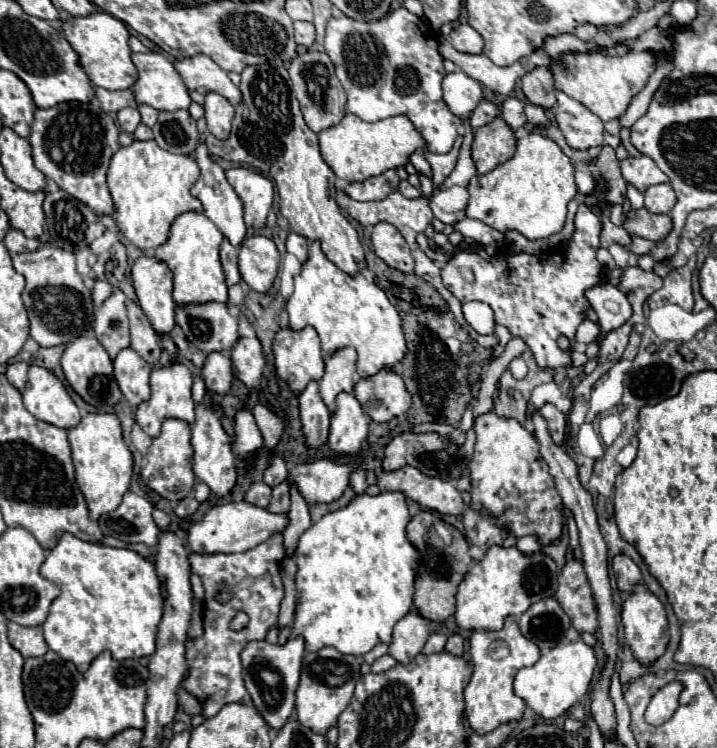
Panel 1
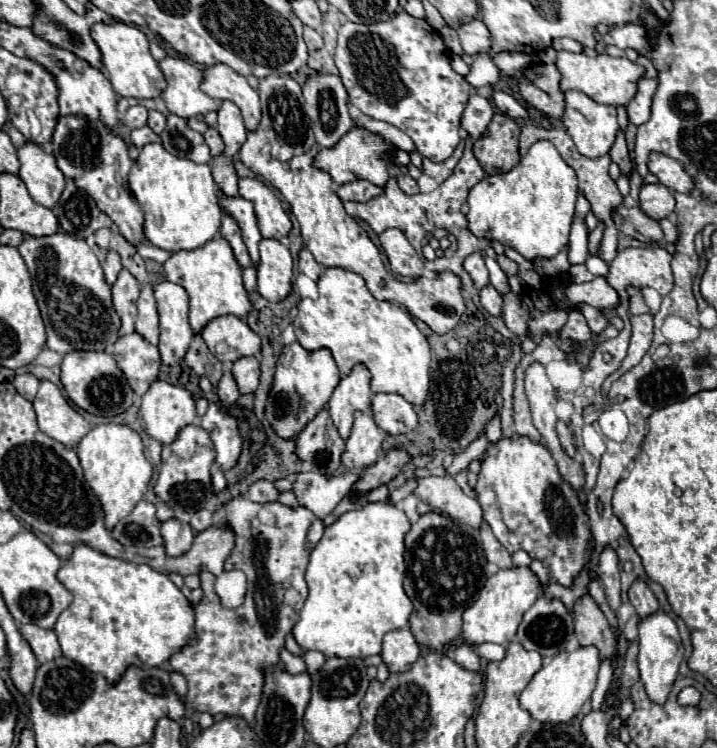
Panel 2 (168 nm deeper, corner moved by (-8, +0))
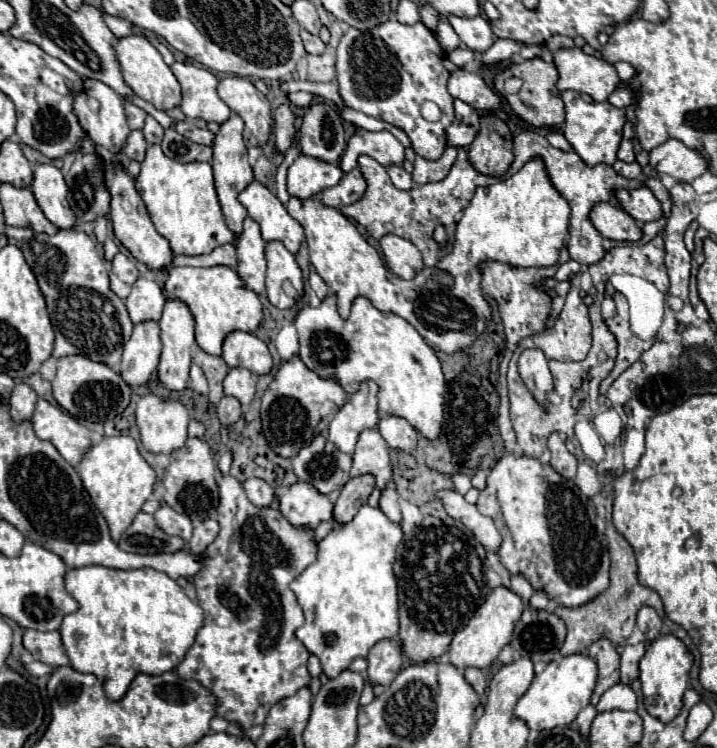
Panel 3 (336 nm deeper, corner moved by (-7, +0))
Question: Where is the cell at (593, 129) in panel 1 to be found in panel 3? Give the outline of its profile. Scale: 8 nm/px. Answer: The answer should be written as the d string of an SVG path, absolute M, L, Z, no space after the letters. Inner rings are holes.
M564 91L562 101L566 105L566 121L562 125L562 133L572 145L572 149L582 157L582 161L590 167L598 163L614 165L616 163L616 149L622 139L622 127L626 123L624 111L616 109L608 101L596 103L588 95L578 91Z

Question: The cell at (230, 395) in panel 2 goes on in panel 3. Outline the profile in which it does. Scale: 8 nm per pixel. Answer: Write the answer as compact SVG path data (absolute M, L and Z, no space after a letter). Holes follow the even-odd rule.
M222 397L220 403L218 403L218 417L220 417L220 423L230 427L234 425L242 415L242 407L240 407L240 401L236 397Z

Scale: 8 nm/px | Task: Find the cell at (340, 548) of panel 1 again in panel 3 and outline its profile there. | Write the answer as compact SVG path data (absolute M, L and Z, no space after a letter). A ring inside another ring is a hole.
M362 505L350 523L336 525L318 543L316 563L292 581L306 617L296 637L318 655L328 677L338 675L352 659L366 657L380 639L398 637L398 583L392 565L400 541L400 523L390 521L380 509Z

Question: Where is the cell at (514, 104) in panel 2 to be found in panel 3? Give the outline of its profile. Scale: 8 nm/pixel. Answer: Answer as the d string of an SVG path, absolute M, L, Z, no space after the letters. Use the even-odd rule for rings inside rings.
M464 69L450 73L448 91L454 99L460 99L476 109L498 111L502 107L500 95L494 89L490 89L478 73L468 73Z

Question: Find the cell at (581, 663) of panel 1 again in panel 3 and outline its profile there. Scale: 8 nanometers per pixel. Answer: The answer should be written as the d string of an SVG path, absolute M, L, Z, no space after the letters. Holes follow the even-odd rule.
M576 653L576 655L562 657L560 661L552 661L542 673L534 677L530 689L518 699L514 713L516 717L524 719L530 729L536 729L536 731L570 725L580 713L580 709L590 703L596 675L598 675L596 661L584 653Z

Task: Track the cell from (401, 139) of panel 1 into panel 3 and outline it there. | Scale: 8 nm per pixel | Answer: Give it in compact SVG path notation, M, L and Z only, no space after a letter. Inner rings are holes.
M298 155L288 169L288 193L300 199L320 193L322 189L334 187L344 171L338 163L326 163L316 157Z

